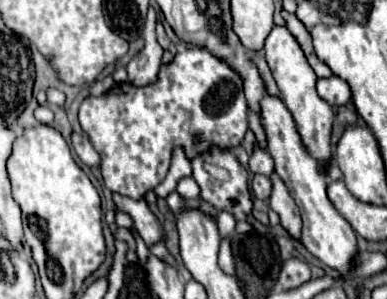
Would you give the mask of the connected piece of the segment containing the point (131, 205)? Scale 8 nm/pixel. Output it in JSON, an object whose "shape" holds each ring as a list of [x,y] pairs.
{"shape":[[[117,193],[113,195],[113,199],[115,199],[115,205],[117,205],[119,211],[125,211],[125,213],[129,213],[133,217],[135,227],[137,227],[137,231],[139,231],[139,235],[145,241],[147,247],[151,247],[151,245],[167,239],[167,233],[163,231],[163,227],[157,221],[157,217],[149,211],[145,199],[135,201],[135,199],[117,195]]]}

